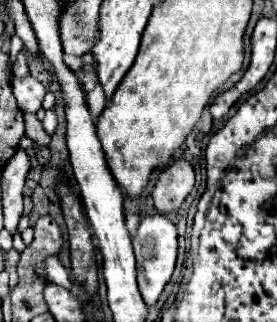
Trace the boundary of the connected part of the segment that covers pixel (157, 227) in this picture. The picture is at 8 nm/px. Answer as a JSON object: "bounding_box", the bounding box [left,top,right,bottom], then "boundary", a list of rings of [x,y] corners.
{"bounding_box":[132,214,178,306],"boundary":[[[152,214],[146,216],[138,230],[136,236],[132,238],[134,244],[134,254],[136,254],[136,268],[138,268],[138,288],[140,294],[144,298],[144,302],[148,306],[156,304],[158,296],[162,294],[166,282],[170,280],[174,266],[176,266],[176,256],[178,256],[178,232],[176,232],[176,224],[162,216],[162,214]]]}

